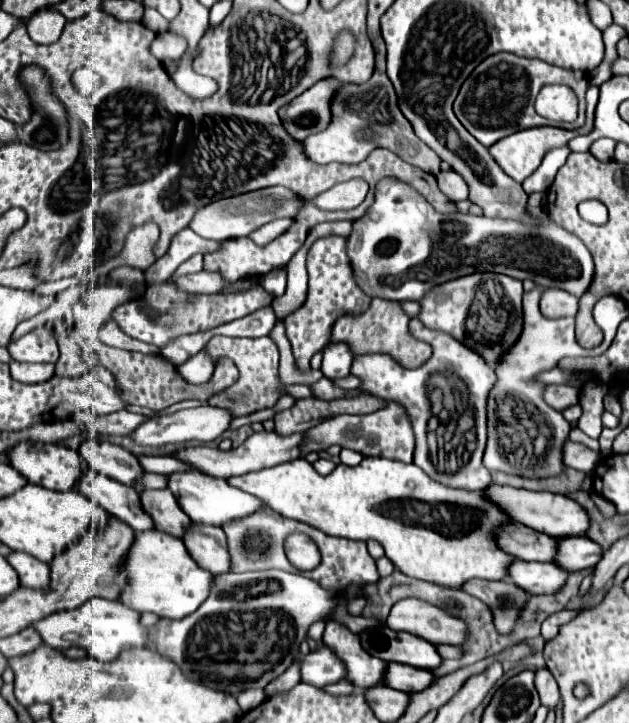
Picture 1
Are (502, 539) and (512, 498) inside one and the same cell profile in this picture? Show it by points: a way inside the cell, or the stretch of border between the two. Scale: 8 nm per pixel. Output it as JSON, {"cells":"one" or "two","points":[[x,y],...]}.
{"cells":"two","points":[[511,522],[524,524],[529,528],[533,528],[533,530],[537,530],[537,532],[545,533],[547,536],[557,539]]}

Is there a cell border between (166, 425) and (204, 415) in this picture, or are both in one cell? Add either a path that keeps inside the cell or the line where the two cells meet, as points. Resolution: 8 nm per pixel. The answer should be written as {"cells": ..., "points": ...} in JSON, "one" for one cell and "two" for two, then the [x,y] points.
{"cells":"one","points":[[167,421]]}

